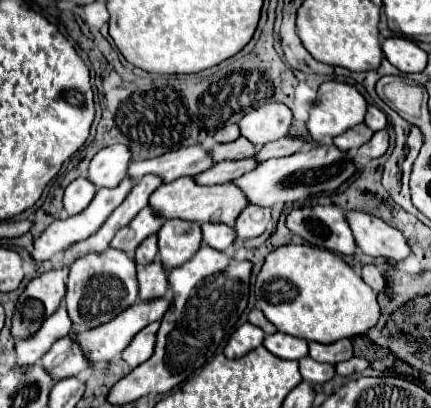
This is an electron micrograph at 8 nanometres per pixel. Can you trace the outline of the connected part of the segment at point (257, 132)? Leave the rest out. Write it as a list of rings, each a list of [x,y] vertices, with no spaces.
[[[273,102],[249,112],[237,124],[239,124],[241,136],[251,140],[255,146],[263,146],[267,142],[283,138],[283,134],[287,134],[289,130],[291,118],[293,118],[293,112],[285,104]]]

